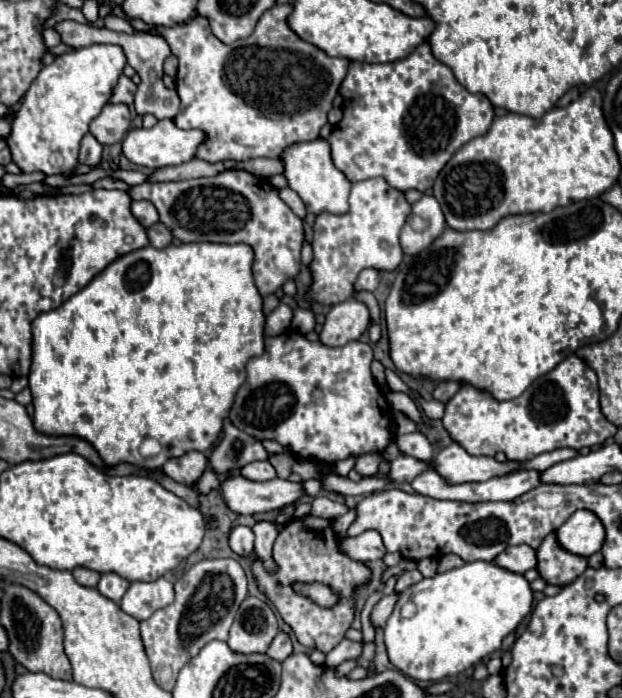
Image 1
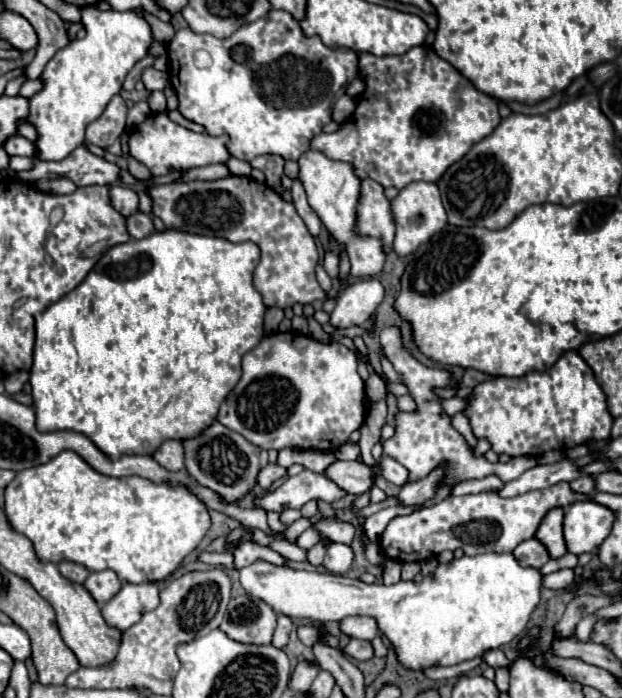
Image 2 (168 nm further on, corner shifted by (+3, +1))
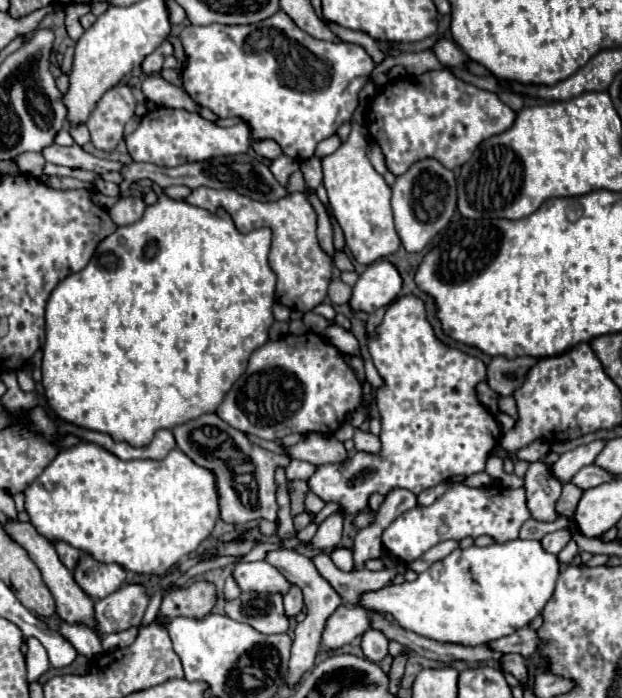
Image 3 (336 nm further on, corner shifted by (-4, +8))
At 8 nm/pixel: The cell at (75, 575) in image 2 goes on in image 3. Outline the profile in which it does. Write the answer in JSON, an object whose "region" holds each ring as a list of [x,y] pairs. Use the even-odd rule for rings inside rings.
{"region":[[[56,541],[56,553],[58,553],[58,557],[60,557],[60,561],[72,571],[74,567],[76,567],[76,563],[78,563],[78,559],[80,559],[80,551],[76,549],[76,547],[72,547],[72,545],[68,545],[68,543],[64,543],[64,541]]]}

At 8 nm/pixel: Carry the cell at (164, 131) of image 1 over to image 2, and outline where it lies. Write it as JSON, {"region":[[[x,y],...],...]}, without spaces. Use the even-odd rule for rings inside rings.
{"region":[[[151,114],[141,126],[137,126],[129,136],[129,154],[145,164],[153,176],[165,176],[173,170],[187,170],[207,164],[225,162],[229,158],[229,152],[225,148],[227,136],[209,136],[209,134],[197,134],[193,130],[187,130],[167,118],[167,114]]]}

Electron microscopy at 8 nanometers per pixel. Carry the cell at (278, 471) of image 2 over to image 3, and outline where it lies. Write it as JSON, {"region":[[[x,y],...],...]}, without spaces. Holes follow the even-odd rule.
{"region":[[[294,459],[294,461],[290,461],[290,465],[288,465],[288,469],[286,469],[286,477],[288,477],[290,481],[294,481],[294,479],[308,481],[308,479],[312,477],[314,469],[318,469],[318,467],[314,467],[312,463],[306,463],[306,461],[298,461],[298,459]]]}

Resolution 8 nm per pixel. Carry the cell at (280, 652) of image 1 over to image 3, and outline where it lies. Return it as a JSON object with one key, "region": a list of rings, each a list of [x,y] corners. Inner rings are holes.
{"region":[[[290,585],[290,593],[284,595],[284,609],[288,617],[294,617],[296,613],[300,613],[304,607],[304,599],[302,599],[302,589],[298,589],[296,585]]]}

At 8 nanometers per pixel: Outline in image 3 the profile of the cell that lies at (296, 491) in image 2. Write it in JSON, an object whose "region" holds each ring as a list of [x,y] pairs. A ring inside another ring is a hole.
{"region":[[[400,297],[384,315],[376,327],[376,335],[368,337],[368,351],[374,367],[378,369],[384,385],[374,389],[374,401],[380,411],[380,453],[356,451],[342,463],[320,465],[318,471],[308,479],[310,489],[322,501],[340,503],[346,513],[360,513],[368,507],[372,493],[388,495],[392,489],[408,489],[414,495],[430,489],[454,475],[474,475],[484,471],[486,459],[502,439],[502,429],[496,417],[480,403],[476,385],[486,381],[486,365],[482,359],[462,353],[436,339],[430,321],[426,319],[426,305],[420,297]]]}

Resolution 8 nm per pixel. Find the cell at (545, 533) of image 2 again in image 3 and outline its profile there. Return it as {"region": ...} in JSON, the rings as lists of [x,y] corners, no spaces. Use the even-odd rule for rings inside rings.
{"region":[[[544,459],[528,465],[528,471],[524,475],[524,489],[526,505],[534,519],[538,521],[558,519],[554,505],[562,493],[562,483],[550,473],[550,465]]]}

